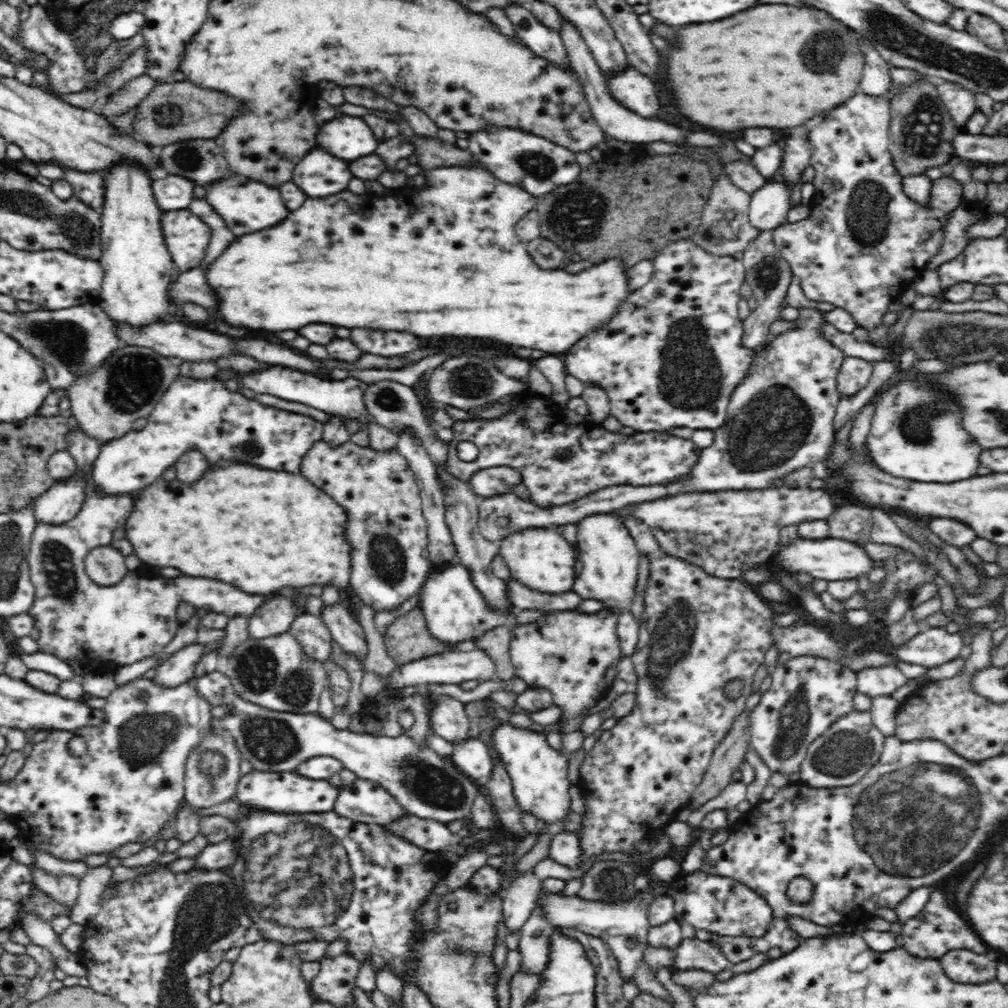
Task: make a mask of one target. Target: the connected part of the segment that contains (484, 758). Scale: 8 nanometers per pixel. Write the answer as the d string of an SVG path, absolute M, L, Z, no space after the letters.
M478 738L454 744L452 763L478 786L490 780L493 762L487 746Z

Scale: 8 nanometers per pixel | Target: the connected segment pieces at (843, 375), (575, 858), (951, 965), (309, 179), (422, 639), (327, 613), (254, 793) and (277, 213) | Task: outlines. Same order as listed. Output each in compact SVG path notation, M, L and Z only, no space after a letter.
M844 357L842 368L837 376L837 391L841 396L852 397L858 394L872 376L872 361L866 361L862 358Z
M555 829L554 836L552 836L552 842L550 842L549 858L562 864L562 866L568 866L572 870L580 868L582 860L586 858L582 853L582 847L580 847L579 836L568 832L566 830Z
M960 948L950 950L940 958L944 972L958 983L982 983L994 980L998 962L990 960L990 954L976 954Z
M316 146L294 166L292 182L307 197L326 198L346 191L352 177L345 160Z
M418 607L396 618L383 640L388 654L399 666L449 650L449 644L430 635L426 618Z
M339 601L337 605L323 606L320 617L345 653L357 658L360 663L366 660L366 635L351 610L344 608Z
M255 770L241 775L233 798L242 806L254 807L270 813L330 812L334 810L339 787L328 780L312 780L296 772Z
M229 173L223 178L212 180L212 182L204 185L204 188L206 189L205 200L210 202L211 206L214 206L214 210L226 220L228 228L236 236L272 228L282 223L284 218L287 218L290 214L277 187L268 186L264 182L250 180L241 174Z

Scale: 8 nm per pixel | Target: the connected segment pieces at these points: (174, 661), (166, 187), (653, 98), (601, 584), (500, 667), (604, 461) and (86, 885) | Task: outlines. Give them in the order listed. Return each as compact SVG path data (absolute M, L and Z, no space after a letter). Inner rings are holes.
M192 643L172 654L156 669L153 678L160 687L168 689L191 682L195 666L203 655L204 644Z
M176 175L153 180L153 193L158 207L163 211L185 210L194 198L194 182Z
M628 66L622 74L604 75L611 96L627 110L640 114L643 118L660 118L660 96L658 88L650 82L650 78L642 76L638 70Z
M598 512L598 514L586 514L582 520L576 522L577 543L574 548L578 553L578 559L582 561L582 572L574 582L573 591L582 599L594 599L602 601L603 606L608 611L622 615L630 611L630 605L634 602L636 596L636 586L638 582L638 567L640 554L636 547L635 540L630 531L624 526L624 520L613 513Z
M498 626L474 640L476 646L494 660L495 679L501 682L510 682L515 678L515 668L509 653L510 640L511 630L506 626Z
M526 388L522 397L528 395L527 407L518 407L511 413L506 413L497 419L475 421L454 421L451 426L453 439L448 442L448 454L445 466L447 472L462 482L470 483L474 472L494 466L509 466L522 475L522 483L530 491L531 500L542 508L562 506L568 502L576 502L596 490L608 486L656 486L674 482L677 477L684 476L698 462L699 450L692 439L682 439L668 432L636 432L635 435L624 435L612 432L595 422L586 421L585 425L565 425L561 419L564 409L554 407L550 398L545 399ZM462 440L474 442L479 449L479 455L474 461L465 462L458 457L456 446ZM559 452L569 452L569 459L558 459Z
M108 865L92 867L83 876L83 888L68 914L74 924L85 925L102 910L102 894L110 882L112 869Z

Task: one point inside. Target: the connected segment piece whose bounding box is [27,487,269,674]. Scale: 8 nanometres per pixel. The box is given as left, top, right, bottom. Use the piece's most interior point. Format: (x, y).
(102, 627)

